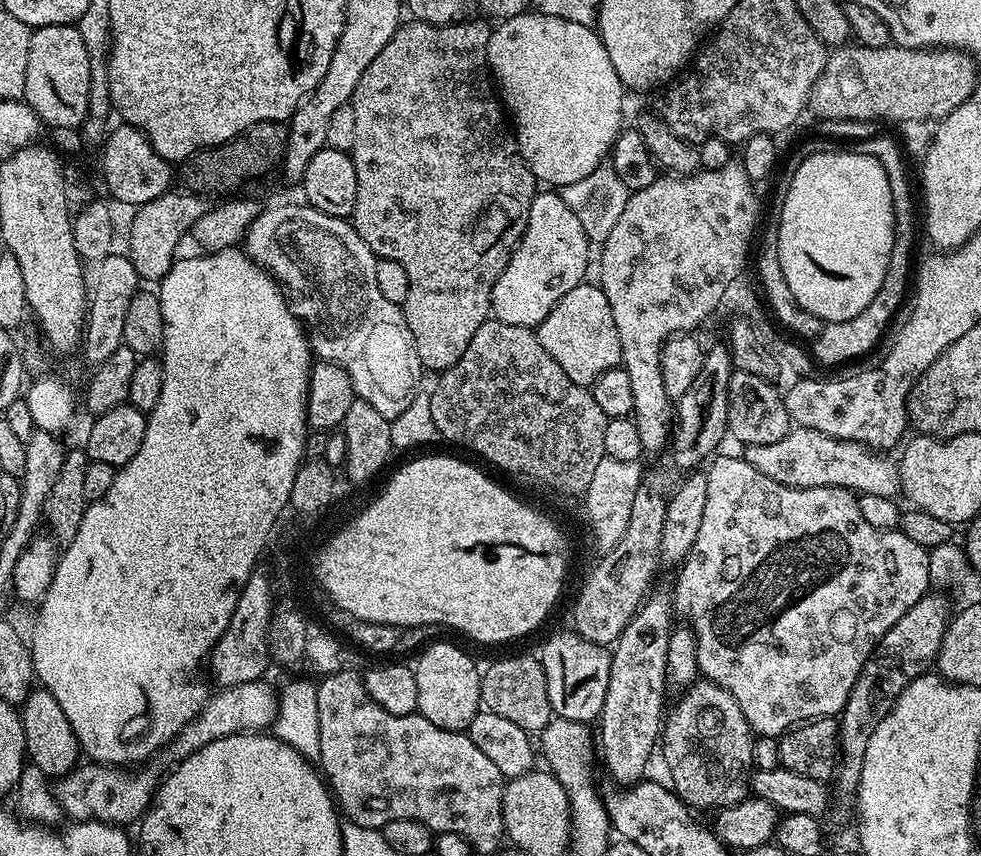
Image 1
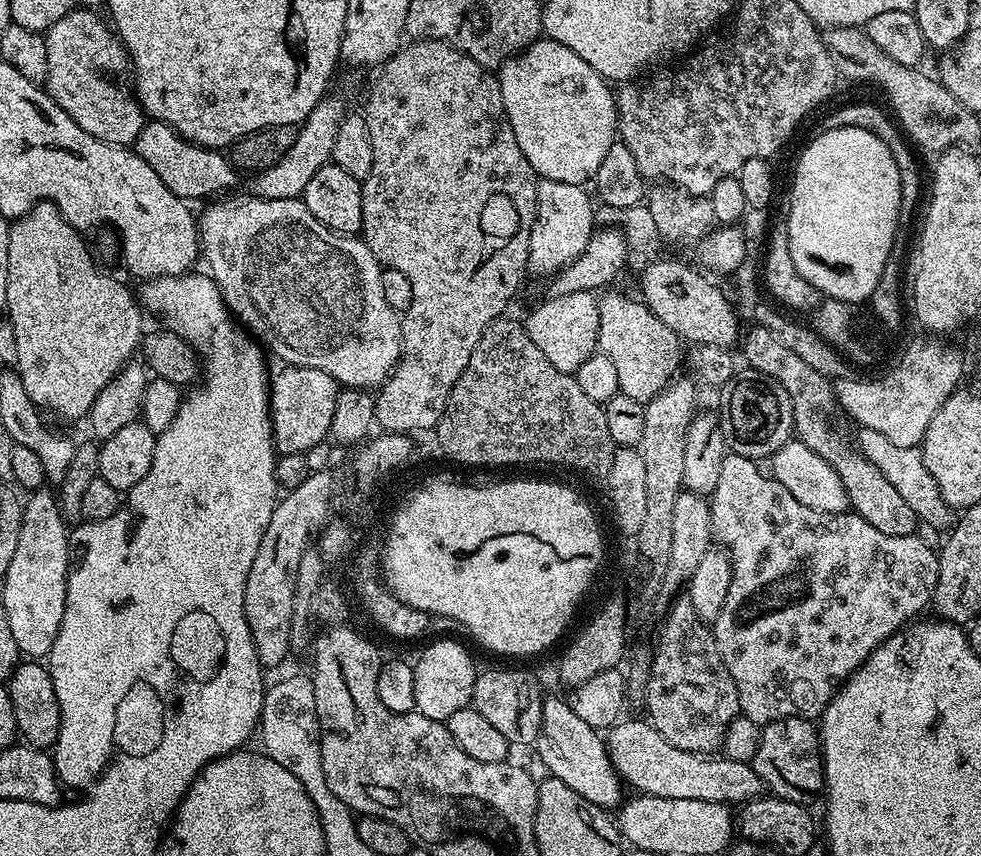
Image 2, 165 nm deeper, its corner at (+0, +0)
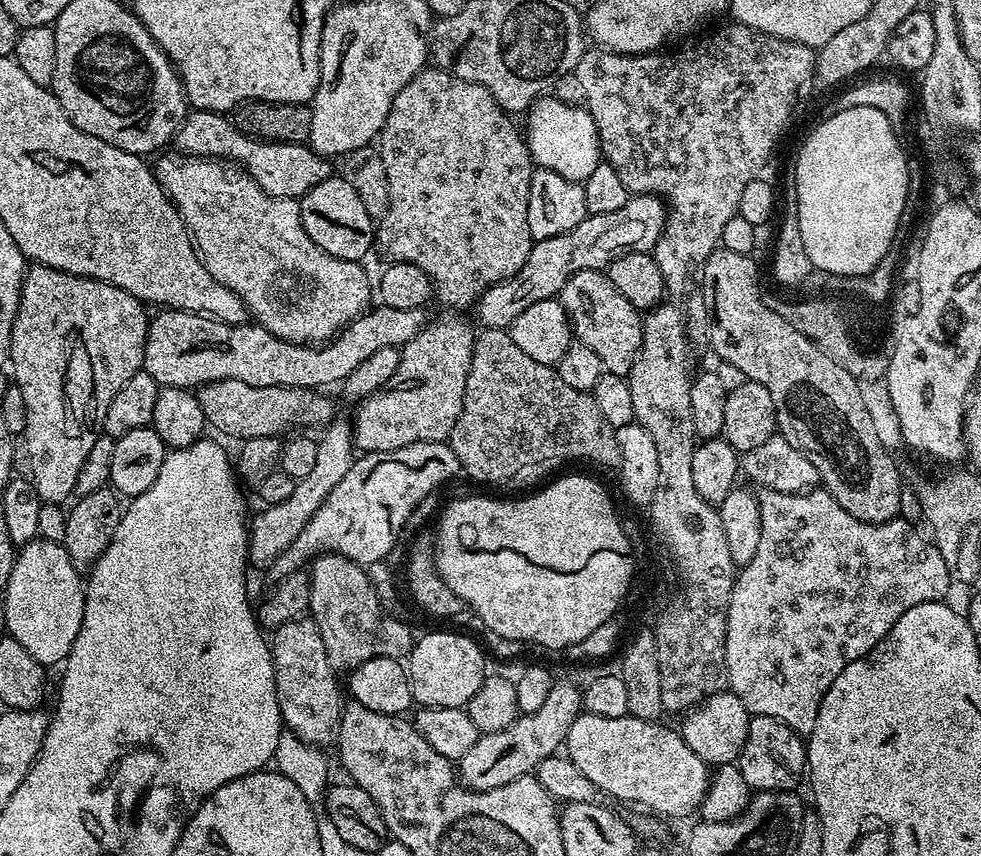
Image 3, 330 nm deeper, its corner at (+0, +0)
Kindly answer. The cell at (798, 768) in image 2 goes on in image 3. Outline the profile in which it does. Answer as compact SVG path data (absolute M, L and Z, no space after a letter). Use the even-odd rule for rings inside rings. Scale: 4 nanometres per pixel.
M752 716L748 721L746 746L742 746L738 763L740 777L747 782L749 789L756 792L791 792L799 789L808 766L805 737L778 718Z

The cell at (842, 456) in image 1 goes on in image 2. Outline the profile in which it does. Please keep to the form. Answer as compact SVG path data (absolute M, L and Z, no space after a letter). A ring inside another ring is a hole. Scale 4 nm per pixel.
M860 428L855 433L854 440L863 456L870 462L874 462L878 470L882 470L886 482L890 482L890 486L894 486L894 490L902 494L906 506L914 510L917 521L925 520L941 530L953 527L954 509L948 505L946 498L942 498L942 490L938 490L938 482L930 478L930 470L926 470L924 454L919 447L907 448L901 444L895 444L890 442L890 438L886 438L886 434L878 434L878 430L869 428Z

